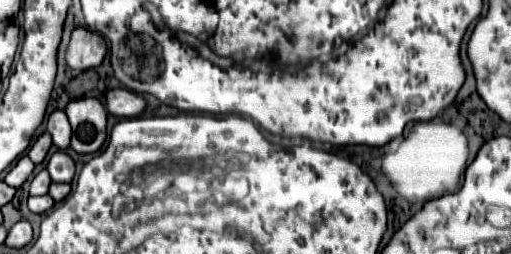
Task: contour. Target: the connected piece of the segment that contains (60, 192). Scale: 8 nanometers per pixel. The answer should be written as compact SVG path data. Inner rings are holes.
M50 184L50 192L48 192L56 202L62 202L68 194L70 194L70 184Z

